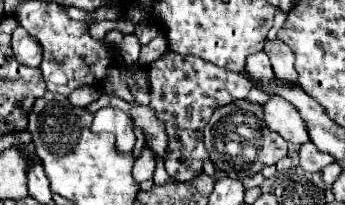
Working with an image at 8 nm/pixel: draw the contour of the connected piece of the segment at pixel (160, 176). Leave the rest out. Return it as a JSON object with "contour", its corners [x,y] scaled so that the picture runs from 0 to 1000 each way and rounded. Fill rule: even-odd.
{"contour":[[[449,756],[455,800],[452,800],[452,820],[443,849],[443,883],[449,902],[470,902],[475,893],[493,888],[493,883],[504,883],[504,873],[484,849],[478,810],[475,810],[475,785],[455,766]]]}

